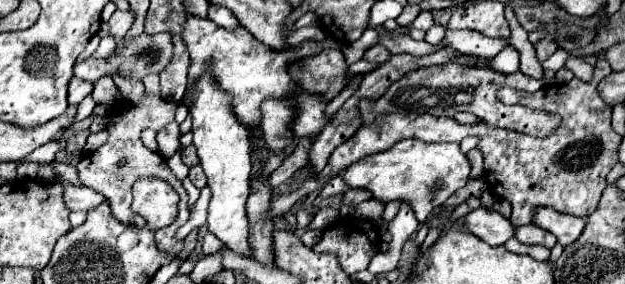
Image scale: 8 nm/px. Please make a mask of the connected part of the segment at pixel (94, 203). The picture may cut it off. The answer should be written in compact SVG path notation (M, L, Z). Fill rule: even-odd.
M59 176L57 178L51 178L51 182L55 184L63 184L65 188L65 204L69 210L83 210L83 212L89 212L93 208L97 208L99 204L105 202L105 196L91 190L91 188L85 188L85 186L71 186L71 184L65 184Z

